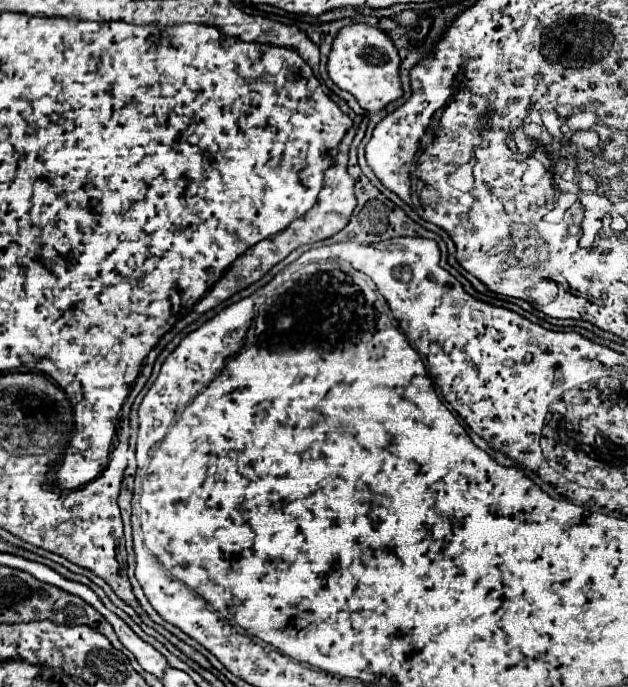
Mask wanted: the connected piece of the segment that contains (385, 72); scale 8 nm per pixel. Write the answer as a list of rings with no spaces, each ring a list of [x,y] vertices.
[[[364,24],[342,28],[336,34],[332,52],[328,56],[328,74],[338,88],[350,92],[368,112],[380,112],[390,102],[402,96],[398,52],[392,40],[378,28],[370,28]]]

